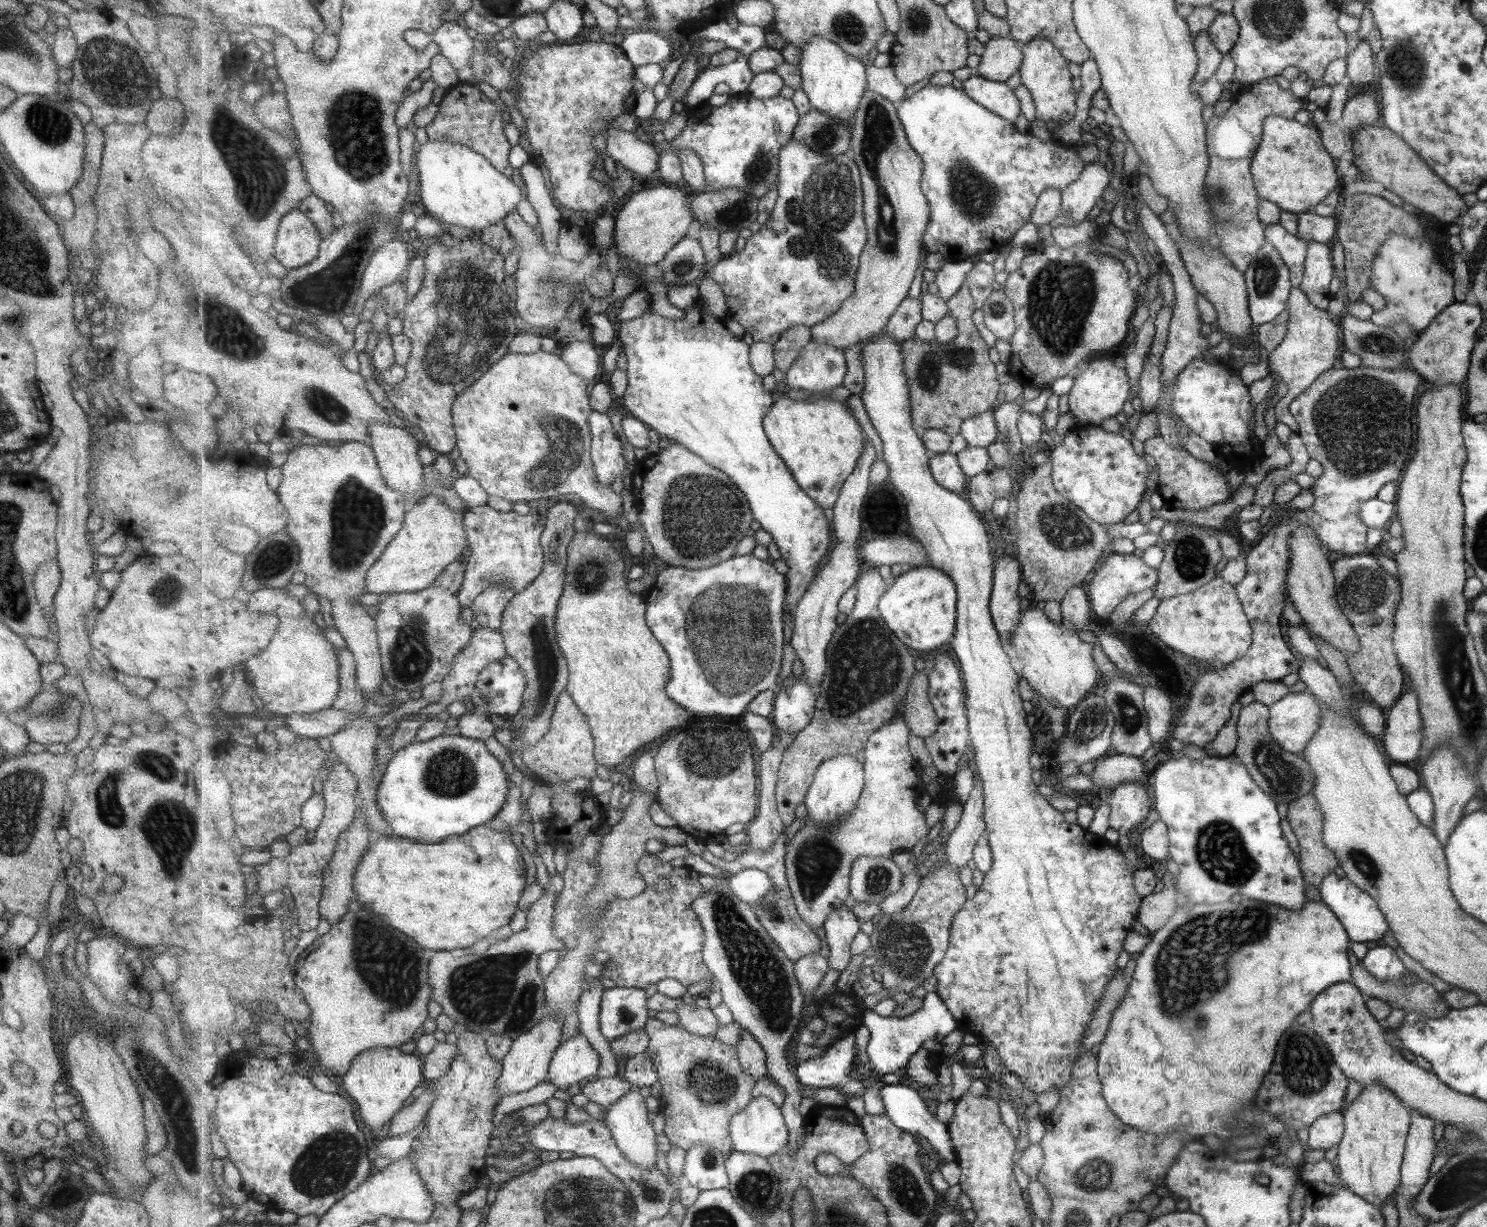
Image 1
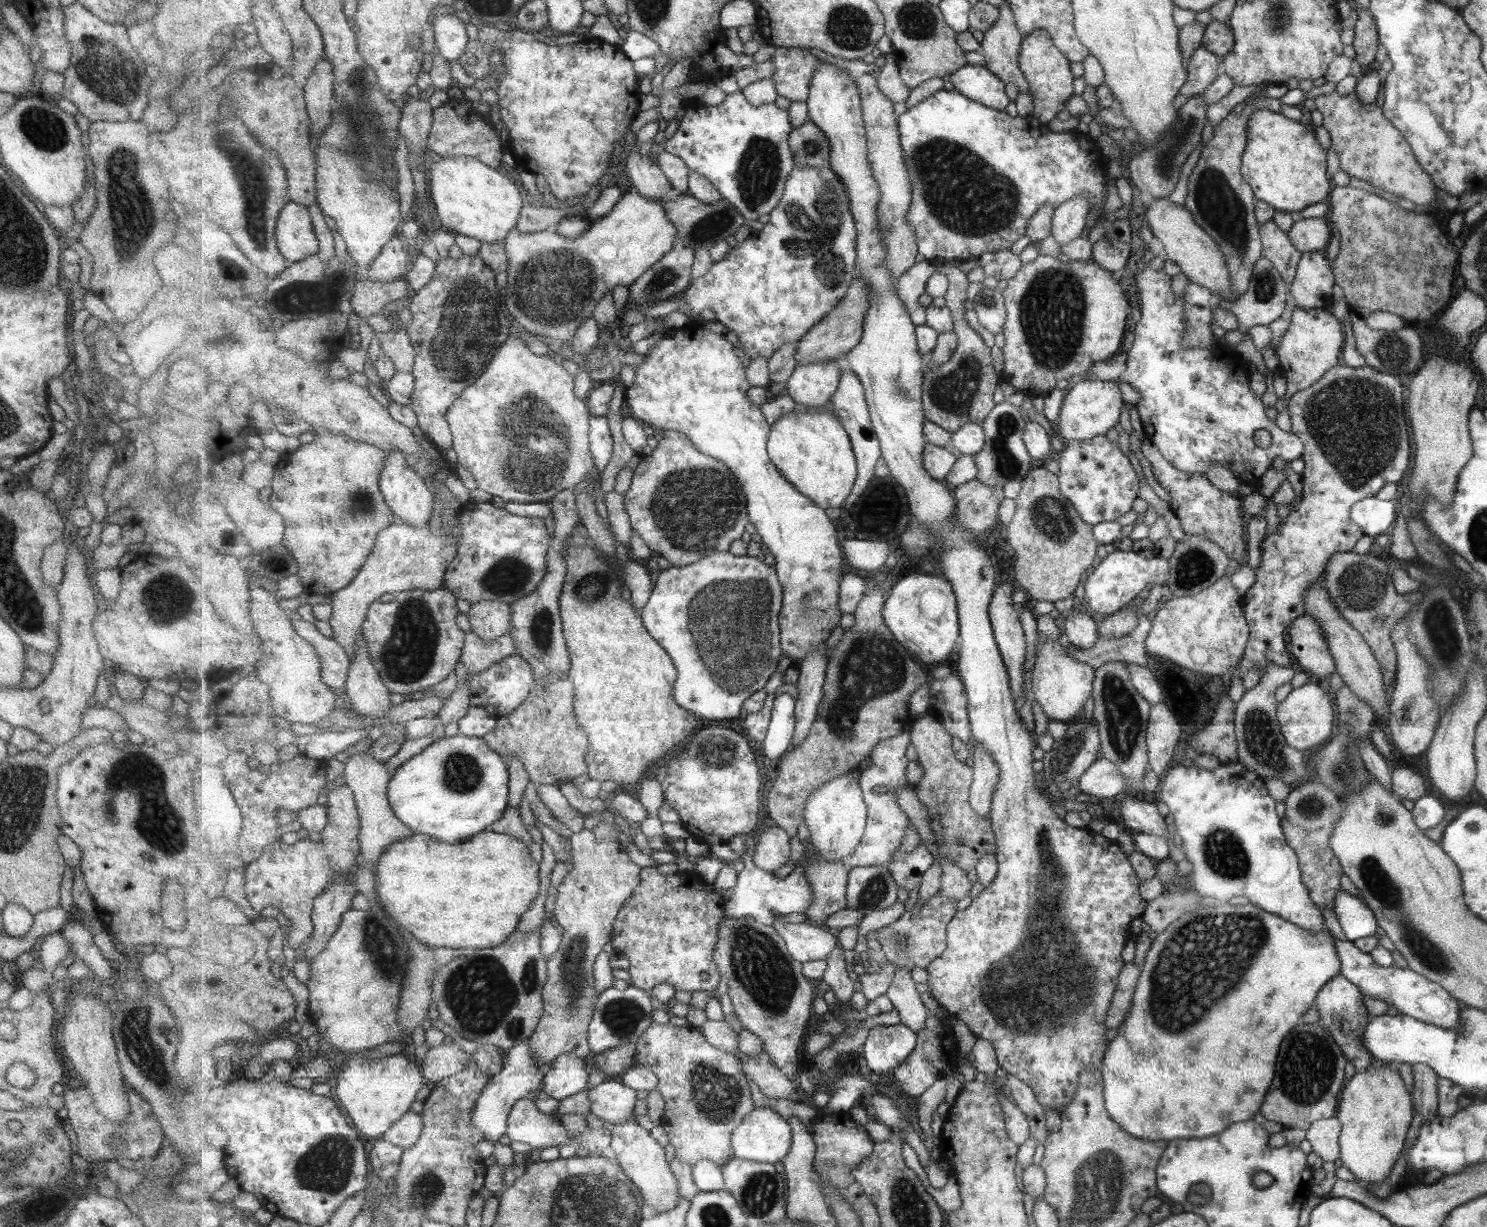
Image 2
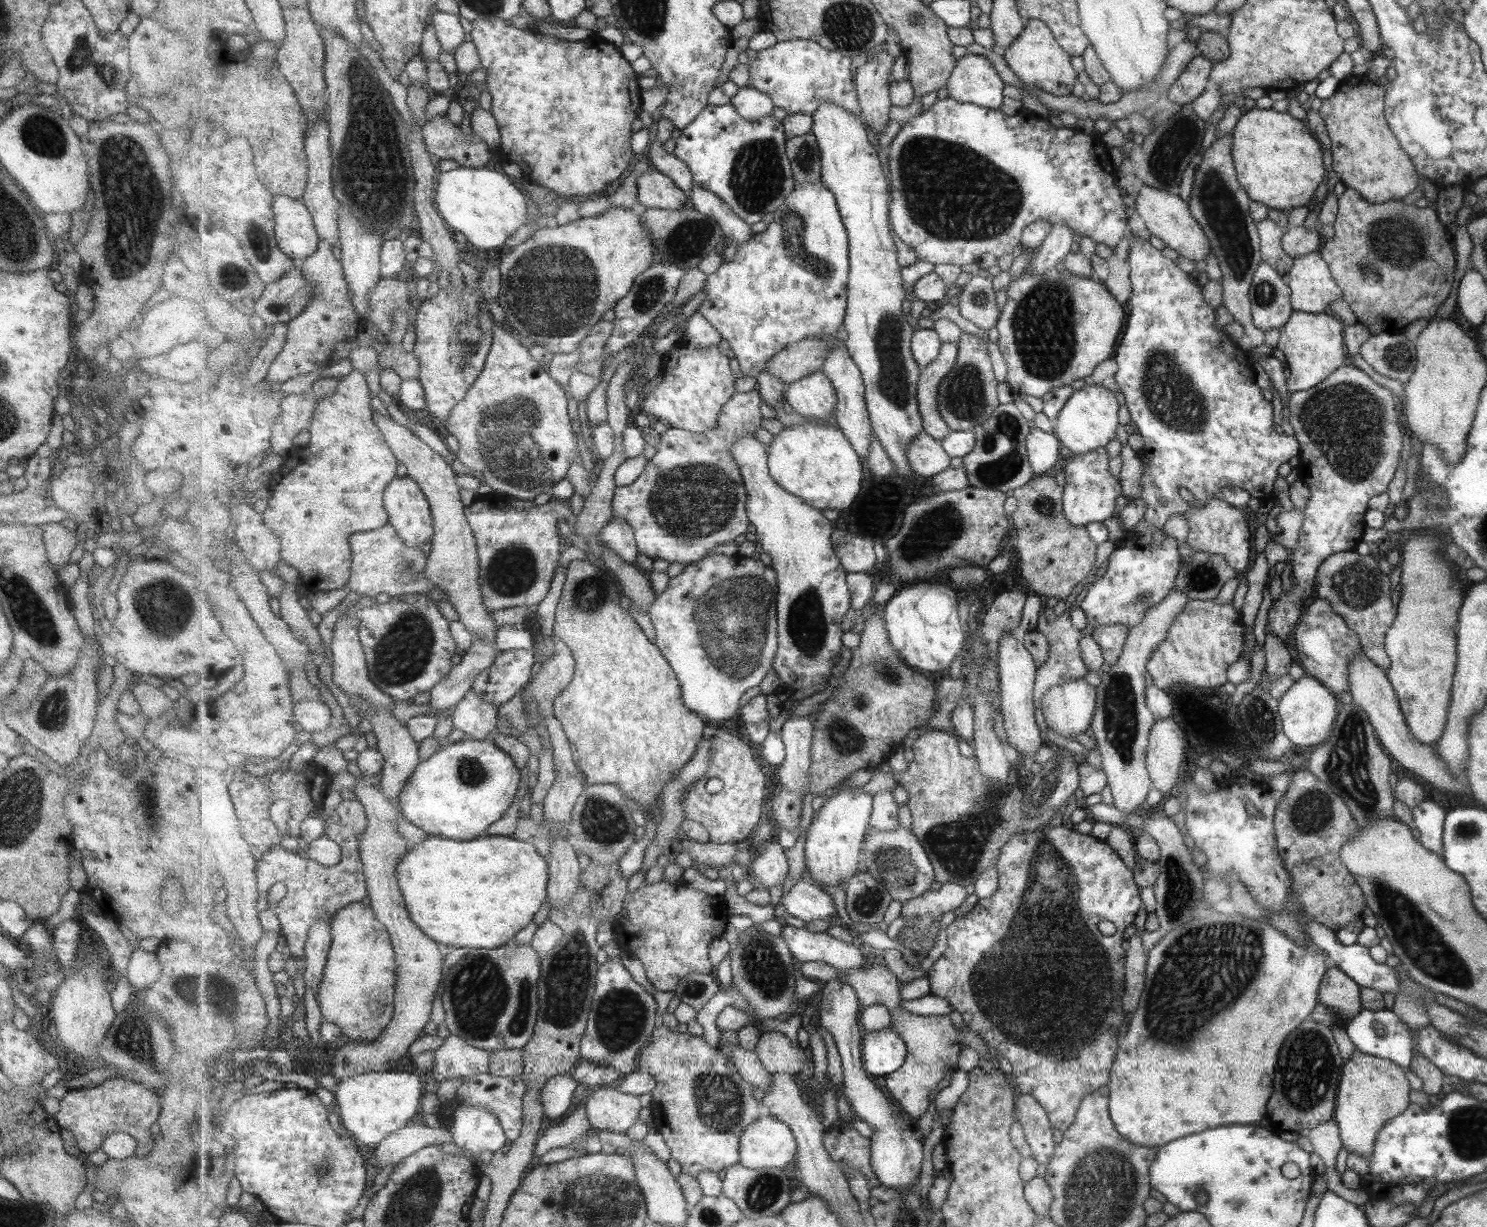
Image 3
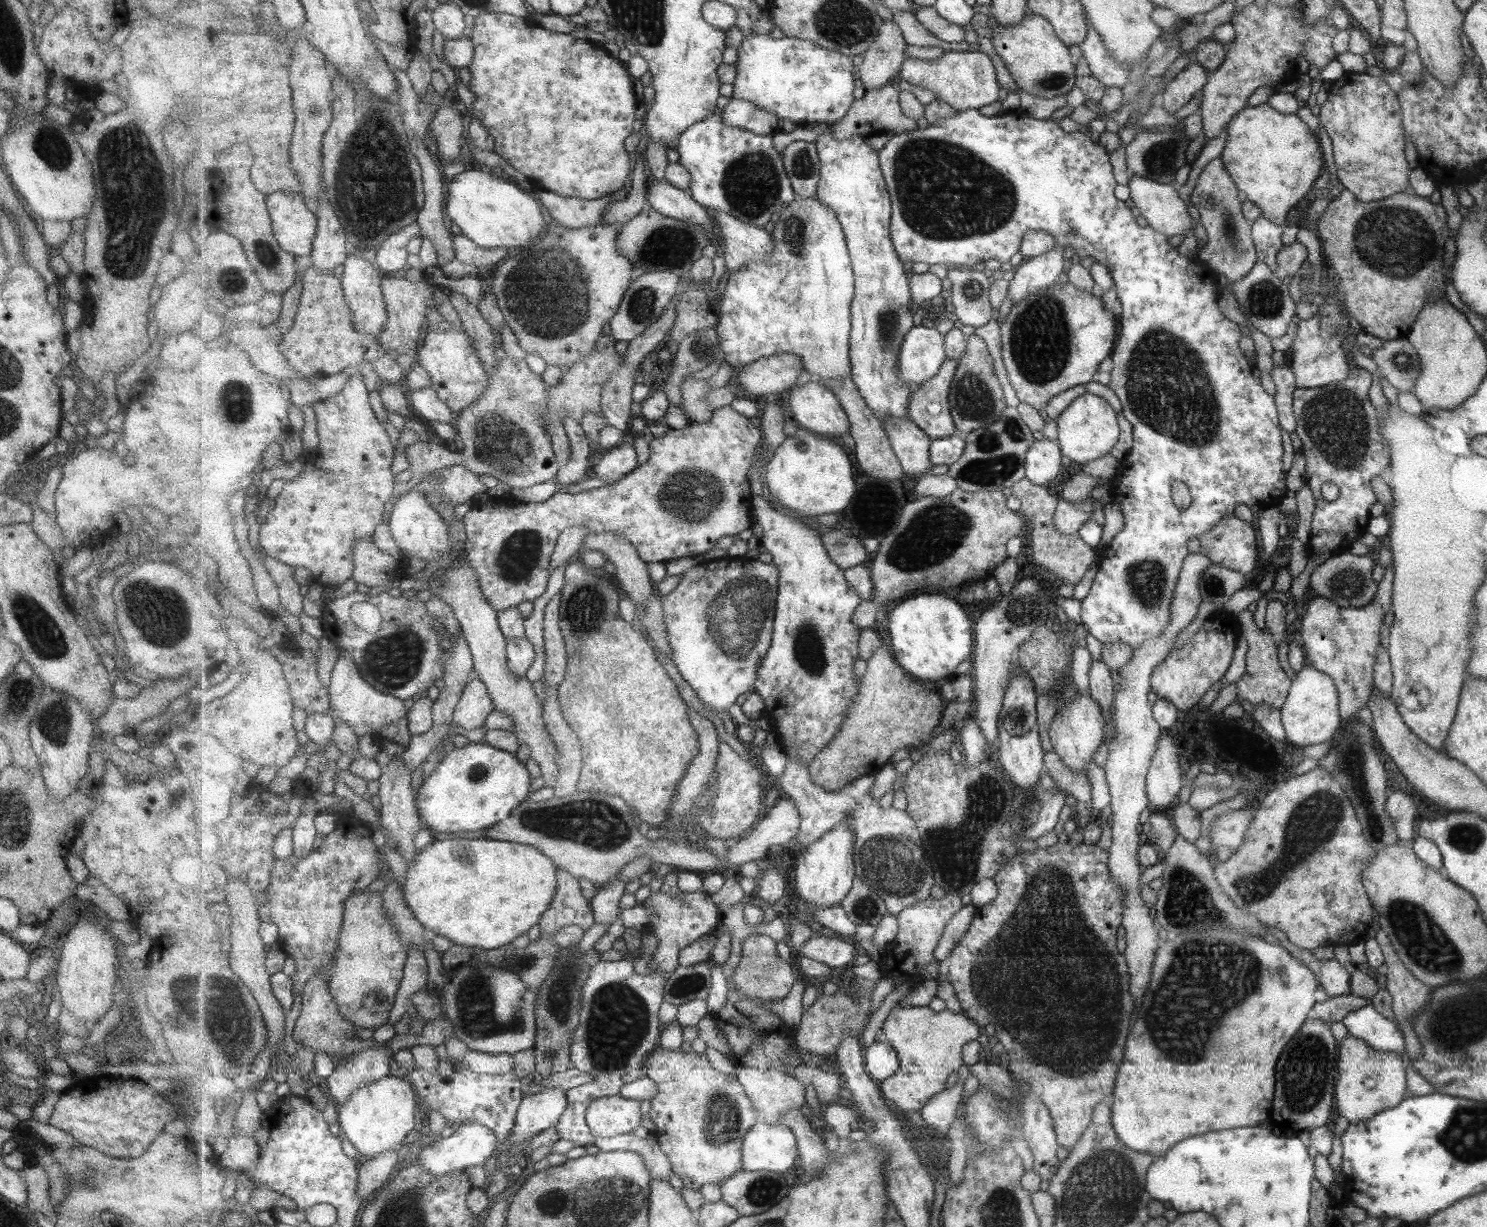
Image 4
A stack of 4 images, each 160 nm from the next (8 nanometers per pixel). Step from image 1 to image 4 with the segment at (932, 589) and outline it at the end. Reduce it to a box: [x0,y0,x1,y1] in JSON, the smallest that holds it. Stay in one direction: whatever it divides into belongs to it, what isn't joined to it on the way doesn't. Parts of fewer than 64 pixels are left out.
[887,594,976,682]

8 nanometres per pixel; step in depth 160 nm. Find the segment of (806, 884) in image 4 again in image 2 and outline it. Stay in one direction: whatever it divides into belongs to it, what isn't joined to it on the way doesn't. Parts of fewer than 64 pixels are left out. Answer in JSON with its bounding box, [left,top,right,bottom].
[805,771,868,862]

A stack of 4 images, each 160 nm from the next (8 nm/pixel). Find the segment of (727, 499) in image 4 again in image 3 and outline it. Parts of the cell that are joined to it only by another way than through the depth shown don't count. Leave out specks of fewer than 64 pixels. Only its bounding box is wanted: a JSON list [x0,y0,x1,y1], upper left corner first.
[466,388,763,610]

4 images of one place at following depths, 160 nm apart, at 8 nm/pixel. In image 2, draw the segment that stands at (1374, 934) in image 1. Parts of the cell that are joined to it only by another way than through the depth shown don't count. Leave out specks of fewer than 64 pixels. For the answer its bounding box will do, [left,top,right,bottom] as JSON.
[1333,889,1376,942]

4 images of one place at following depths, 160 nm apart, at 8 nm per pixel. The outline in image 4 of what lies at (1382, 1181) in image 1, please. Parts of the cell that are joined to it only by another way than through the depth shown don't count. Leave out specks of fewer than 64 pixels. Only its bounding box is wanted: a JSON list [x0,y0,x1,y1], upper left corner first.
[1335,1033,1406,1124]

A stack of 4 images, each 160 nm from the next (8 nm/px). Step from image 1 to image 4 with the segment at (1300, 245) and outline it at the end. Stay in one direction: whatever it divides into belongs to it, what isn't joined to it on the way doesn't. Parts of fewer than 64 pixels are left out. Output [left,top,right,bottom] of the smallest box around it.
[1251,216,1282,270]

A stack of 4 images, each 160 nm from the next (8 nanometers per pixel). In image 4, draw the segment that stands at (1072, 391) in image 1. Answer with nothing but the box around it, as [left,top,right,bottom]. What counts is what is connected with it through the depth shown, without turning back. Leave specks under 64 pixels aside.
[1055,392,1119,465]

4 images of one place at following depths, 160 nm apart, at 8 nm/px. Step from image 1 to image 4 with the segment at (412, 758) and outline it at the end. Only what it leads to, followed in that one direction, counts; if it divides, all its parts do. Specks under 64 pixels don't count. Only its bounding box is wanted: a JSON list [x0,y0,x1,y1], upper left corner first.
[417,741,531,832]

